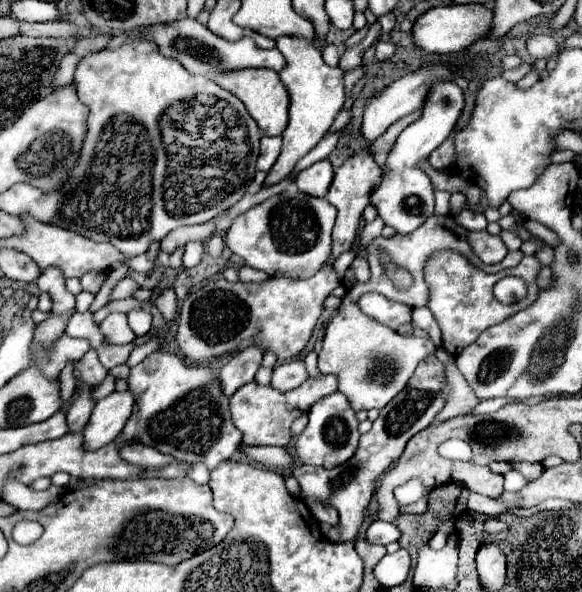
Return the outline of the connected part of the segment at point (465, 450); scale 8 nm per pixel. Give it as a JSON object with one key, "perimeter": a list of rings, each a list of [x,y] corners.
{"perimeter":[[[460,439],[449,440],[443,442],[438,452],[443,457],[448,457],[453,460],[461,461],[471,461],[472,460],[472,451],[470,442],[463,441]]]}

